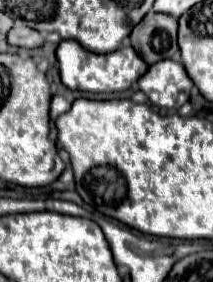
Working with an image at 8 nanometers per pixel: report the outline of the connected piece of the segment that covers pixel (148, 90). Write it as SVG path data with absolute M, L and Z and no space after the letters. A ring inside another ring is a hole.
M170 59L150 65L150 69L140 77L138 87L146 93L152 105L180 109L190 99L190 89L194 83L184 65Z

